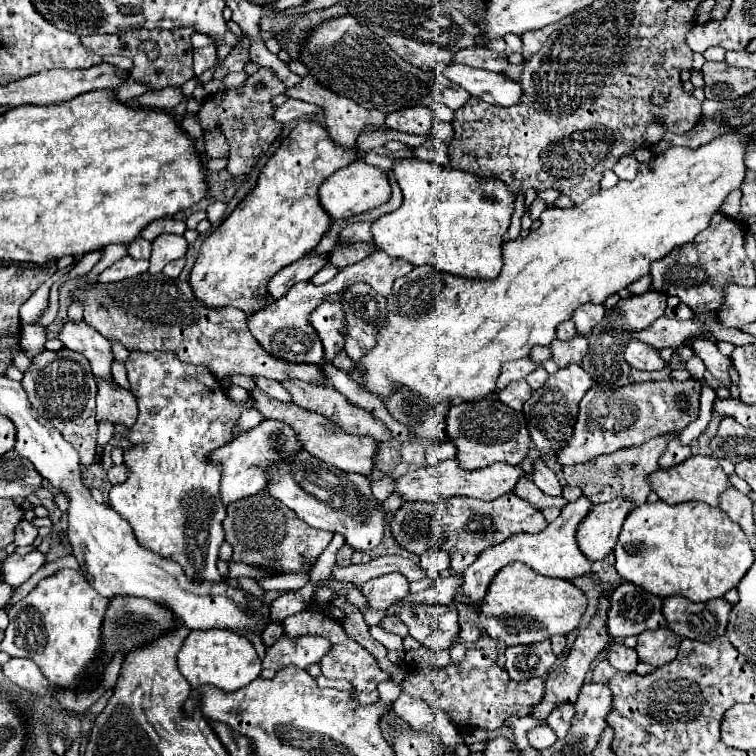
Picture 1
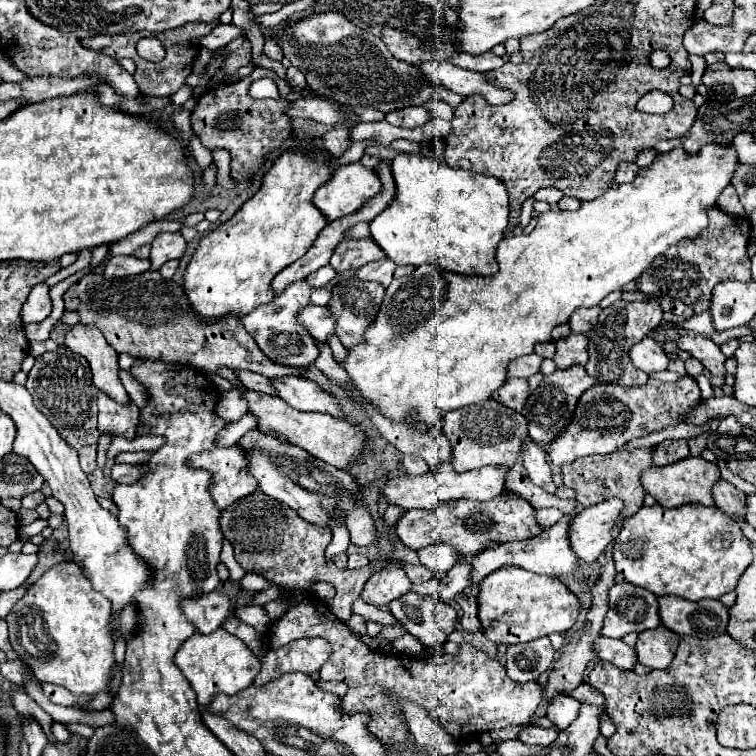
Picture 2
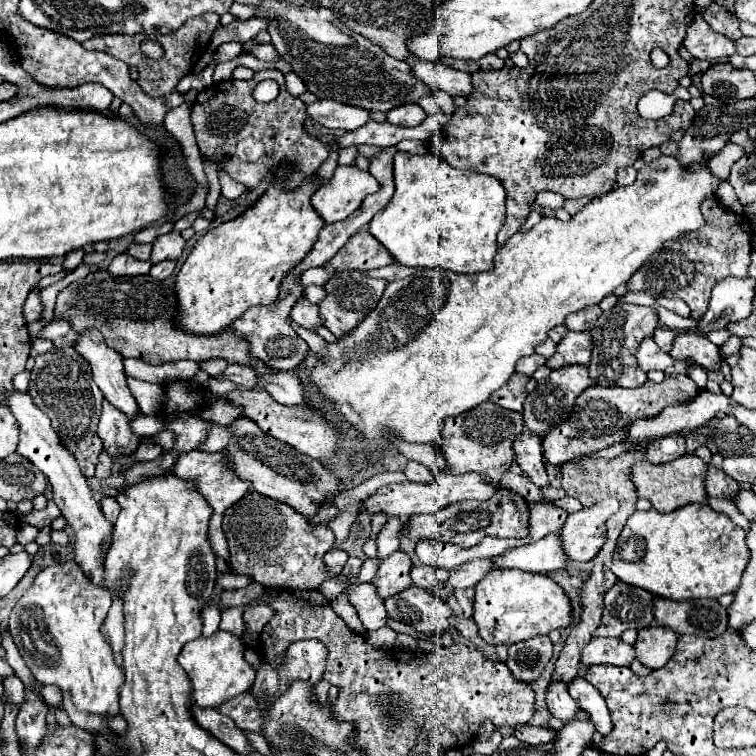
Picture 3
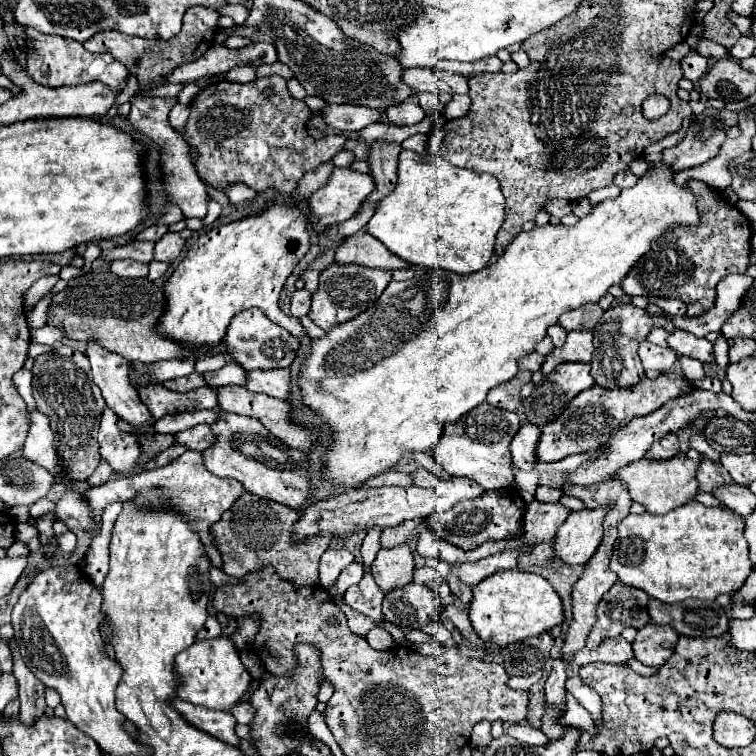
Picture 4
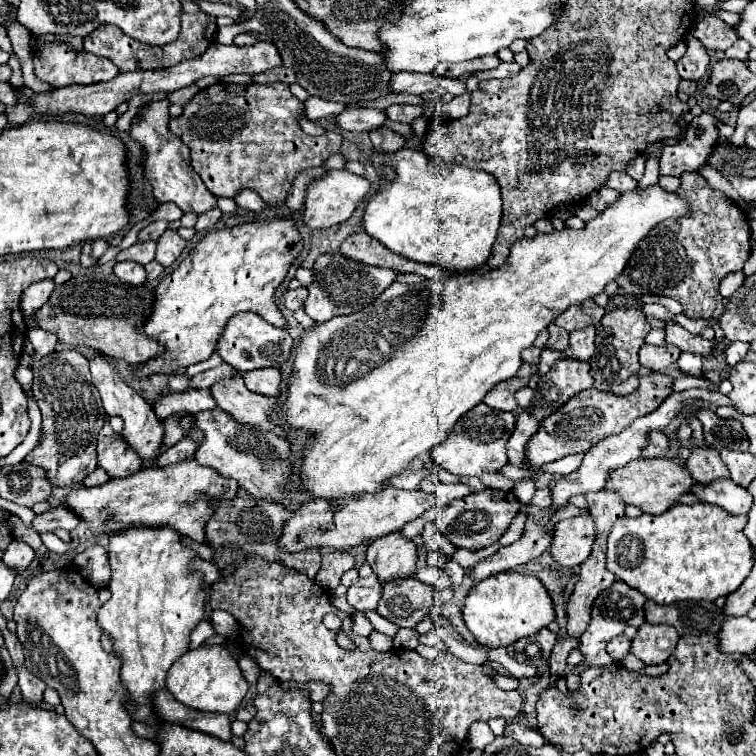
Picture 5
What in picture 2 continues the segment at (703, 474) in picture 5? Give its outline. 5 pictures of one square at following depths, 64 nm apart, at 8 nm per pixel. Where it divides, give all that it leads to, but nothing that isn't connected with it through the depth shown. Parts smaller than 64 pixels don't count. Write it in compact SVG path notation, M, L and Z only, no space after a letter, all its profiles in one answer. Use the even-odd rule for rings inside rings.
M720 478L720 480L714 484L714 488L712 488L712 498L714 498L716 506L718 506L722 512L726 512L728 516L732 516L732 518L744 516L744 510L746 510L744 500L746 500L746 498L744 498L744 494L742 494L734 484L730 484L728 480Z

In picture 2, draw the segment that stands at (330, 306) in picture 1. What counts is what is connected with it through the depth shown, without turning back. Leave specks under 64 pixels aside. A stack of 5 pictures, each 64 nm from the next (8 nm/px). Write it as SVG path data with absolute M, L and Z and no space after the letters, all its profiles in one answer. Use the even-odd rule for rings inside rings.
M308 304L308 308L304 308L300 316L296 316L296 320L300 320L300 324L320 342L326 342L328 334L334 332L336 324L326 306L312 306L312 304Z

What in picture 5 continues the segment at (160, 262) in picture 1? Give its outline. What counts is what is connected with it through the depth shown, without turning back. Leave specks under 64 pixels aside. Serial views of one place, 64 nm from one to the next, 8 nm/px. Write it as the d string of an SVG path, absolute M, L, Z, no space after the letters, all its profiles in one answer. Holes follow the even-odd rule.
M166 230L166 232L160 236L160 240L158 240L156 260L158 260L162 266L168 268L168 266L172 266L172 264L180 258L184 246L186 246L186 240L180 238L180 234L178 234L176 230Z

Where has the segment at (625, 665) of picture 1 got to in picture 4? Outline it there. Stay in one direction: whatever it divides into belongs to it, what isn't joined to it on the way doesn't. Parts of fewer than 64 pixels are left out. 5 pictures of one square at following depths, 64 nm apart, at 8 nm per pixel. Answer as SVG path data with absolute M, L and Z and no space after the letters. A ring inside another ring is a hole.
M622 636L604 640L596 650L582 648L580 652L574 652L572 664L584 666L588 662L608 662L608 664L626 664L634 656L630 642L626 642Z

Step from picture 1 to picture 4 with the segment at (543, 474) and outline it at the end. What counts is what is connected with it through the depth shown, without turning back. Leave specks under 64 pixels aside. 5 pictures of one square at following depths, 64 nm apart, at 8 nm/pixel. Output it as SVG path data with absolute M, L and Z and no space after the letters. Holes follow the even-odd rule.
M522 422L520 432L516 432L516 436L512 438L510 444L510 454L512 454L512 464L524 472L534 470L536 466L536 444L540 438L540 426L536 424L528 424Z

